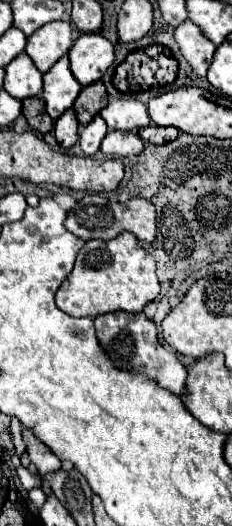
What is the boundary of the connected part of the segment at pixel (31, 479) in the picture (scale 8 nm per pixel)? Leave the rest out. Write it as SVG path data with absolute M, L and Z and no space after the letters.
M20 466L20 468L16 468L16 472L18 472L18 478L20 478L20 482L22 482L22 486L26 490L32 490L32 488L40 488L42 486L42 478L36 476L36 474L32 474L28 468Z

